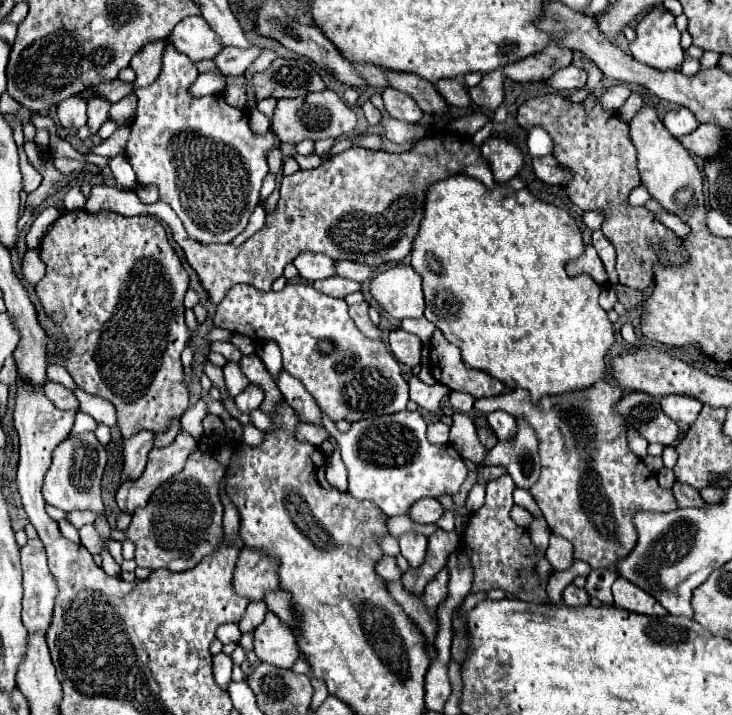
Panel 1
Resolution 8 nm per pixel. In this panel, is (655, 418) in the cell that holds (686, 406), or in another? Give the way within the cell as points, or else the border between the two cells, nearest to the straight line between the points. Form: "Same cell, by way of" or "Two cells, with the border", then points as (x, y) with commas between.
Two cells, with the border (659, 399), (663, 411), (669, 417), (671, 417), (671, 419), (675, 421), (675, 423), (678, 423), (684, 430)

